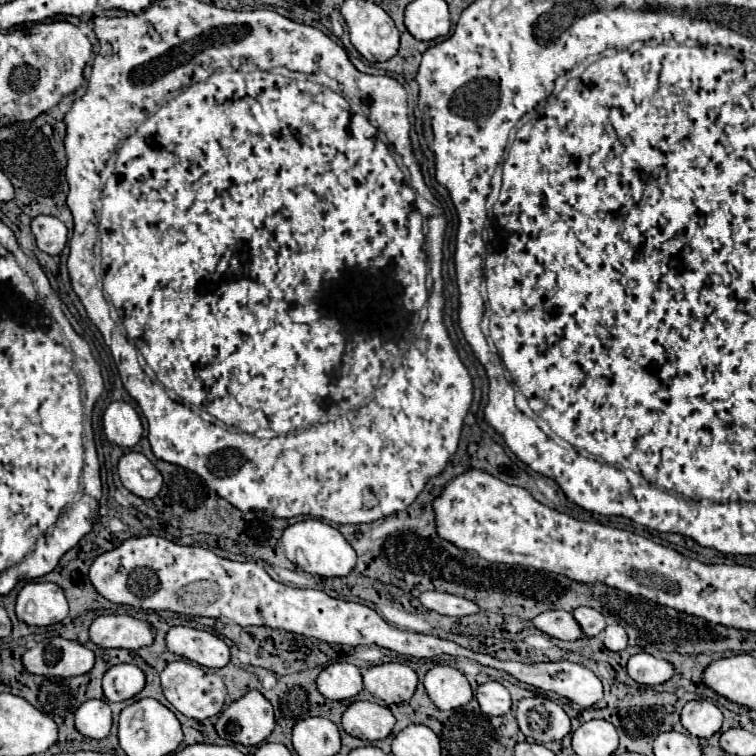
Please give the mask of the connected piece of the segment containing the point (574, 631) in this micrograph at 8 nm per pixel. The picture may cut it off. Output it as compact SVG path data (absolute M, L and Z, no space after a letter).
M546 611L534 617L532 621L540 631L562 641L576 641L584 637L582 629L578 627L578 621L568 611Z

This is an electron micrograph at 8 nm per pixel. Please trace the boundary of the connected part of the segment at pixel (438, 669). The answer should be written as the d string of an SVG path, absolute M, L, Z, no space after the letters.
M434 665L422 683L432 703L442 711L462 707L472 699L468 679L458 669L448 665Z

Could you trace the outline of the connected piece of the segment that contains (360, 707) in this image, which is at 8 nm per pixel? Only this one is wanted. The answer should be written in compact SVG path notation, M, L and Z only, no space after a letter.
M354 701L342 715L342 727L348 735L378 741L388 737L396 719L388 707L370 703L370 701Z

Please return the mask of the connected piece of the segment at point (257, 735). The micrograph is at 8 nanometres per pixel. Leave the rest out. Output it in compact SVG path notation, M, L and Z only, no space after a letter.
M248 691L242 699L234 701L216 721L216 733L232 743L244 747L260 745L274 729L274 711L270 701L258 693Z

